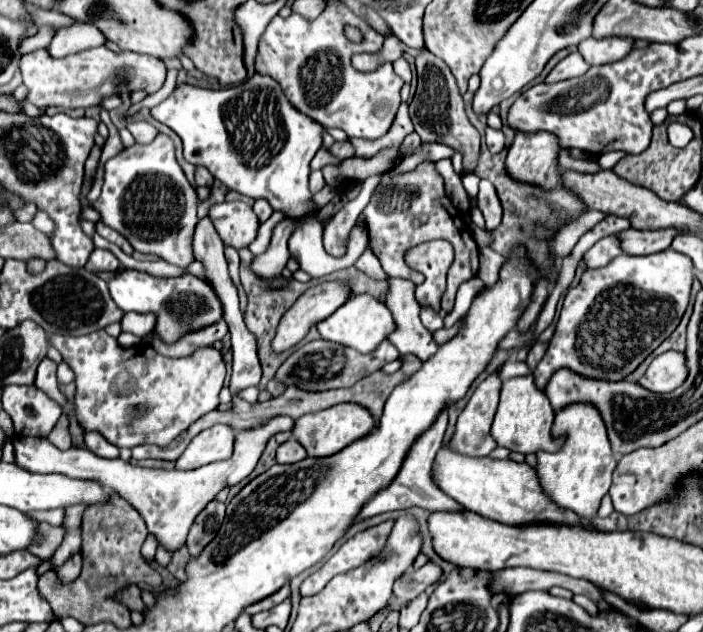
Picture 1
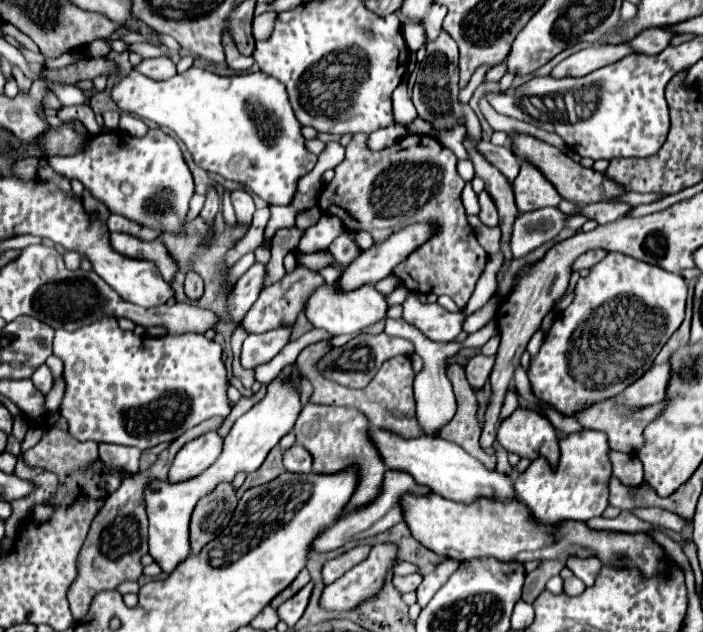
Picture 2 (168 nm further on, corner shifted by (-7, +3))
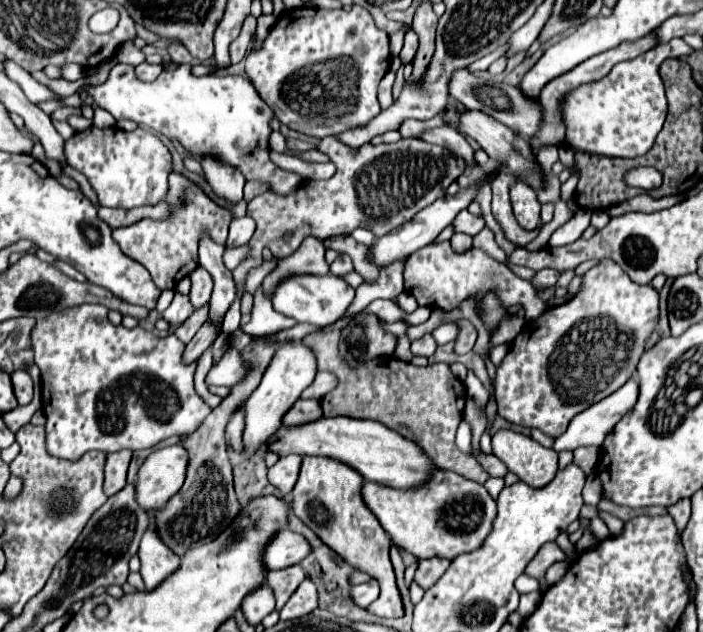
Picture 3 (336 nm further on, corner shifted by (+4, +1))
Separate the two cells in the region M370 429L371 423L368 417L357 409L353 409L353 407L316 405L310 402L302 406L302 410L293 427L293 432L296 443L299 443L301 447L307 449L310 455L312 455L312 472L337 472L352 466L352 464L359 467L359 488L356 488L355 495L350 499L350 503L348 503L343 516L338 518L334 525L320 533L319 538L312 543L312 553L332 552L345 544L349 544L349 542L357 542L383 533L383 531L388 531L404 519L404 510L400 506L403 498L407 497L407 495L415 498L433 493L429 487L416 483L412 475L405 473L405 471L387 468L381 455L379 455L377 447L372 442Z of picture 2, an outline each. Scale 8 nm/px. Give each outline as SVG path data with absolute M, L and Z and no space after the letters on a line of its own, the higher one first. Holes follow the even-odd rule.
M310 402L302 406L293 427L296 443L312 455L312 472L337 472L352 464L359 467L359 488L356 488L345 512L376 498L387 470L377 447L372 442L370 429L368 417L353 407L316 405Z
M387 468L376 498L365 502L361 507L344 512L343 516L338 518L334 525L320 533L319 538L312 543L312 553L332 552L345 544L349 544L349 542L357 542L383 533L383 531L388 531L404 519L404 510L400 506L403 498L407 495L415 498L431 495L432 493L432 489L416 483L412 475L405 473L405 471Z

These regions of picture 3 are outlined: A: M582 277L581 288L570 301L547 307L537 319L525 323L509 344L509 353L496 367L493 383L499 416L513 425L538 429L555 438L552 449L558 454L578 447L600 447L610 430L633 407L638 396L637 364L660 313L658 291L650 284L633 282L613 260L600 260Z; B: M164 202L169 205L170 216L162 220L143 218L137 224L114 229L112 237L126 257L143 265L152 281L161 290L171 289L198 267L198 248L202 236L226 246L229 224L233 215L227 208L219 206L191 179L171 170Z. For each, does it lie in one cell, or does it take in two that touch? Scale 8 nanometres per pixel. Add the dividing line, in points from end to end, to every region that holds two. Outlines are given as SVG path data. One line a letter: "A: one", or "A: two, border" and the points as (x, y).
A: two, border (634, 377), (581, 411), (567, 425), (564, 431), (555, 438)
B: one

